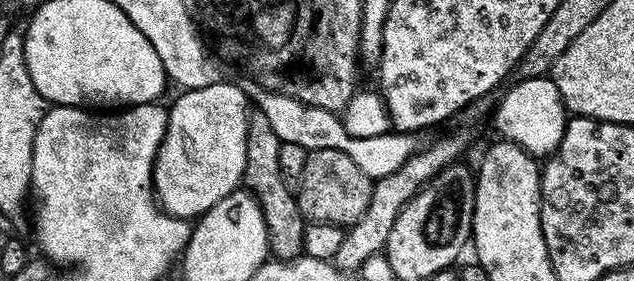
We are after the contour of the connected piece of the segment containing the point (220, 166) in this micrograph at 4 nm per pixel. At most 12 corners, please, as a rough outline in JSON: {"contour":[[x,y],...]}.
{"contour":[[238,82],[168,108],[154,190],[197,218],[242,184],[251,109]]}

